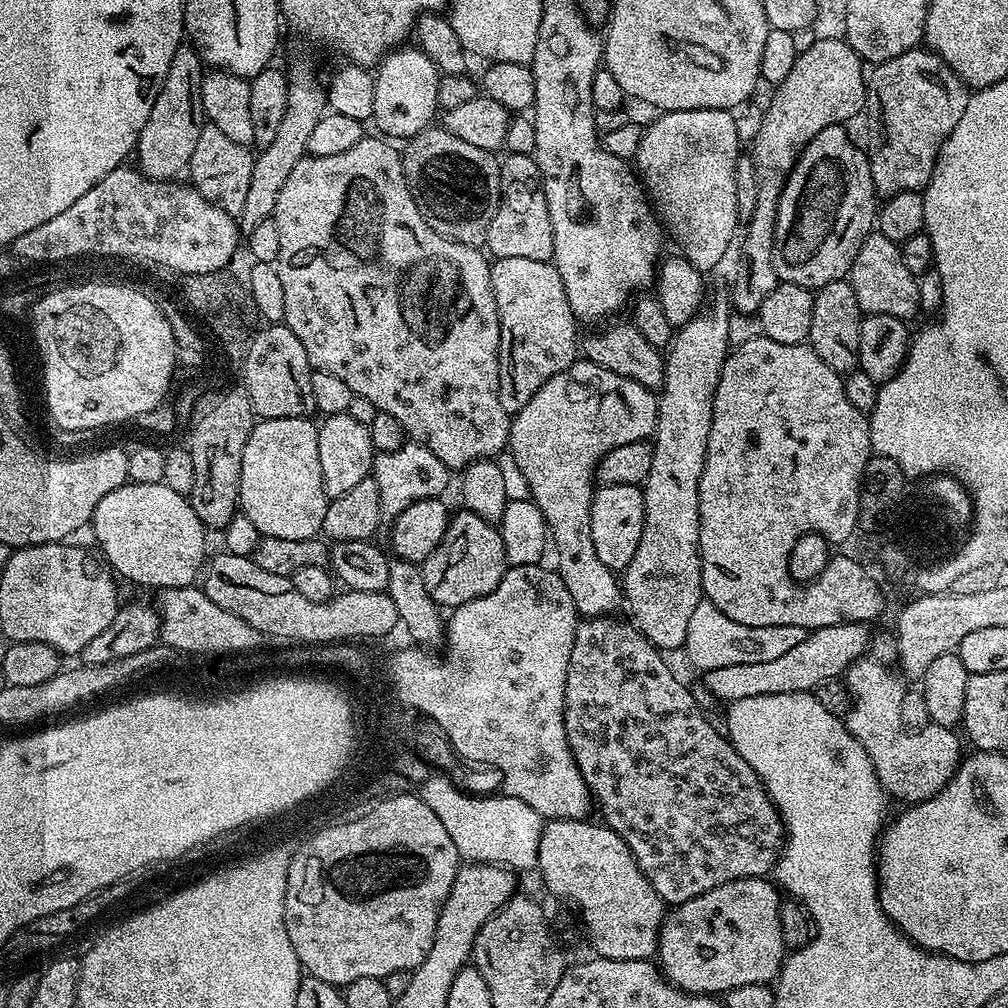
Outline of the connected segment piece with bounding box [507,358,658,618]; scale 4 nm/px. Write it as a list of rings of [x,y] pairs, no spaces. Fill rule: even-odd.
[[[580,358],[577,359],[575,364],[571,364],[566,370],[562,370],[562,374],[554,374],[554,378],[550,378],[550,382],[546,382],[546,386],[542,386],[542,390],[538,390],[538,394],[534,394],[534,398],[530,398],[530,402],[526,402],[526,406],[522,406],[522,410],[511,417],[507,451],[514,454],[514,462],[518,462],[518,470],[522,470],[526,482],[530,482],[532,499],[536,501],[538,510],[542,510],[542,518],[548,524],[551,547],[553,549],[556,547],[556,560],[560,563],[558,565],[560,577],[562,582],[566,582],[566,590],[570,590],[570,598],[574,598],[574,606],[581,617],[607,616],[615,613],[615,608],[619,604],[621,607],[622,604],[621,581],[618,579],[617,573],[613,569],[607,568],[598,558],[597,552],[594,551],[594,538],[590,534],[590,513],[592,513],[596,467],[603,456],[610,454],[610,450],[614,450],[618,446],[626,446],[626,442],[648,440],[655,433],[657,403],[658,396],[653,389],[642,386],[630,378],[622,378],[622,374],[614,374],[609,368],[603,368],[594,362]]]

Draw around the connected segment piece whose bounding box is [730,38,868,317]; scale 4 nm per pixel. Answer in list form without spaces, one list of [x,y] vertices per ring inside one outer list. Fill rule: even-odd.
[[[817,39],[810,50],[797,55],[793,68],[778,84],[768,109],[764,112],[764,121],[752,140],[750,155],[754,162],[756,181],[758,182],[758,206],[746,222],[748,228],[738,240],[740,261],[736,264],[736,277],[732,280],[730,304],[744,316],[755,317],[762,302],[766,302],[770,290],[777,286],[774,270],[774,246],[776,245],[776,219],[780,195],[784,193],[784,184],[788,173],[796,167],[805,146],[826,126],[844,124],[856,115],[863,113],[868,99],[866,68],[860,56],[848,45],[847,39]]]

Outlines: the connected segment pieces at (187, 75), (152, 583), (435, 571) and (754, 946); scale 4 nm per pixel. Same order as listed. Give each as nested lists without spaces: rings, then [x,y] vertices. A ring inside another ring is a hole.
[[[181,43],[174,58],[170,58],[170,70],[166,70],[166,78],[162,82],[158,98],[154,98],[154,106],[150,106],[150,118],[146,118],[146,126],[142,126],[142,134],[134,149],[134,160],[137,160],[135,163],[139,171],[151,180],[176,180],[179,172],[183,173],[188,167],[190,154],[194,154],[194,145],[198,143],[198,134],[202,134],[206,123],[202,106],[202,82],[205,71],[206,65],[191,43]]]
[[[123,484],[118,490],[110,490],[92,515],[90,532],[96,535],[100,543],[99,551],[106,561],[107,567],[117,577],[125,576],[144,588],[159,590],[162,588],[187,588],[197,583],[206,564],[204,556],[204,535],[206,529],[203,522],[194,514],[189,497],[170,490],[165,484]]]
[[[460,510],[457,516],[455,513],[449,519],[442,542],[438,542],[438,546],[423,562],[424,585],[433,605],[441,604],[445,610],[451,610],[493,592],[498,582],[502,582],[507,564],[499,527],[484,521],[478,514]]]
[[[755,876],[714,886],[698,898],[675,905],[660,930],[658,967],[675,988],[723,994],[738,986],[771,985],[780,975],[786,949],[780,925],[782,892],[771,879]]]

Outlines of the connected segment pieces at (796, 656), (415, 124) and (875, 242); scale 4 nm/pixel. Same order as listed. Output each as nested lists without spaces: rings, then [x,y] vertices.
[[[863,623],[835,624],[813,628],[798,646],[771,662],[738,662],[738,666],[718,666],[707,669],[702,681],[716,702],[731,702],[742,698],[758,698],[758,694],[794,694],[812,692],[819,684],[835,680],[847,673],[855,660],[870,648],[870,632]]]
[[[400,46],[389,52],[375,69],[374,108],[370,119],[372,124],[376,123],[375,131],[381,137],[397,136],[400,142],[417,136],[429,127],[440,108],[438,82],[442,73],[419,47],[408,47]]]
[[[873,230],[862,242],[858,258],[854,258],[850,283],[854,290],[854,298],[858,298],[861,313],[870,316],[890,314],[894,318],[907,321],[908,316],[921,311],[918,277],[910,274],[910,270],[906,270],[902,262],[900,245],[886,238],[879,230]]]

